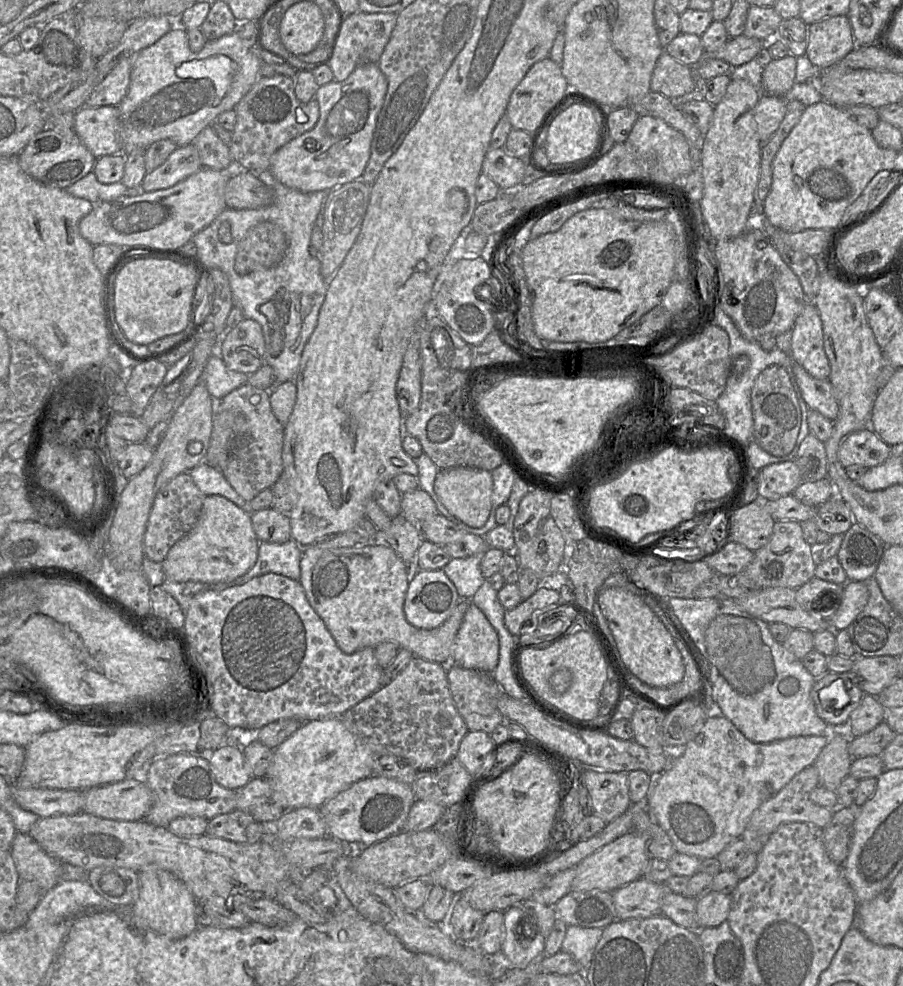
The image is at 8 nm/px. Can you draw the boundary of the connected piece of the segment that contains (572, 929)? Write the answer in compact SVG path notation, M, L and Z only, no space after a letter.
M568 926L561 950L572 955L584 970L592 960L603 930L604 928Z

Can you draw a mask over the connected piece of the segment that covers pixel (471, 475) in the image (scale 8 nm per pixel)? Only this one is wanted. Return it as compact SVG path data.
M466 466L440 469L434 481L434 491L447 510L466 525L480 528L487 522L492 507L491 471Z

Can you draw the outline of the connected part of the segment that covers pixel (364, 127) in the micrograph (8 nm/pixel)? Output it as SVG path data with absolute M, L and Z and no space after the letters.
M378 63L356 68L342 82L332 81L319 86L314 98L320 109L318 122L311 130L279 148L271 157L269 170L283 185L305 193L331 191L361 179L370 159L372 138L386 92L387 79L378 67Z

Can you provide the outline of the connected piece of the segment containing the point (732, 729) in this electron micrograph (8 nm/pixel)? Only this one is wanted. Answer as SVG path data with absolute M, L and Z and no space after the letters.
M725 716L708 717L699 734L689 741L683 753L673 760L673 766L661 774L654 777L654 782L649 789L647 797L648 810L658 825L669 835L678 853L684 853L700 859L716 858L720 852L730 843L741 839L753 812L765 801L775 796L791 779L808 766L814 765L822 749L827 745L829 735L819 736L796 736L771 743L754 743L747 739L735 725Z

